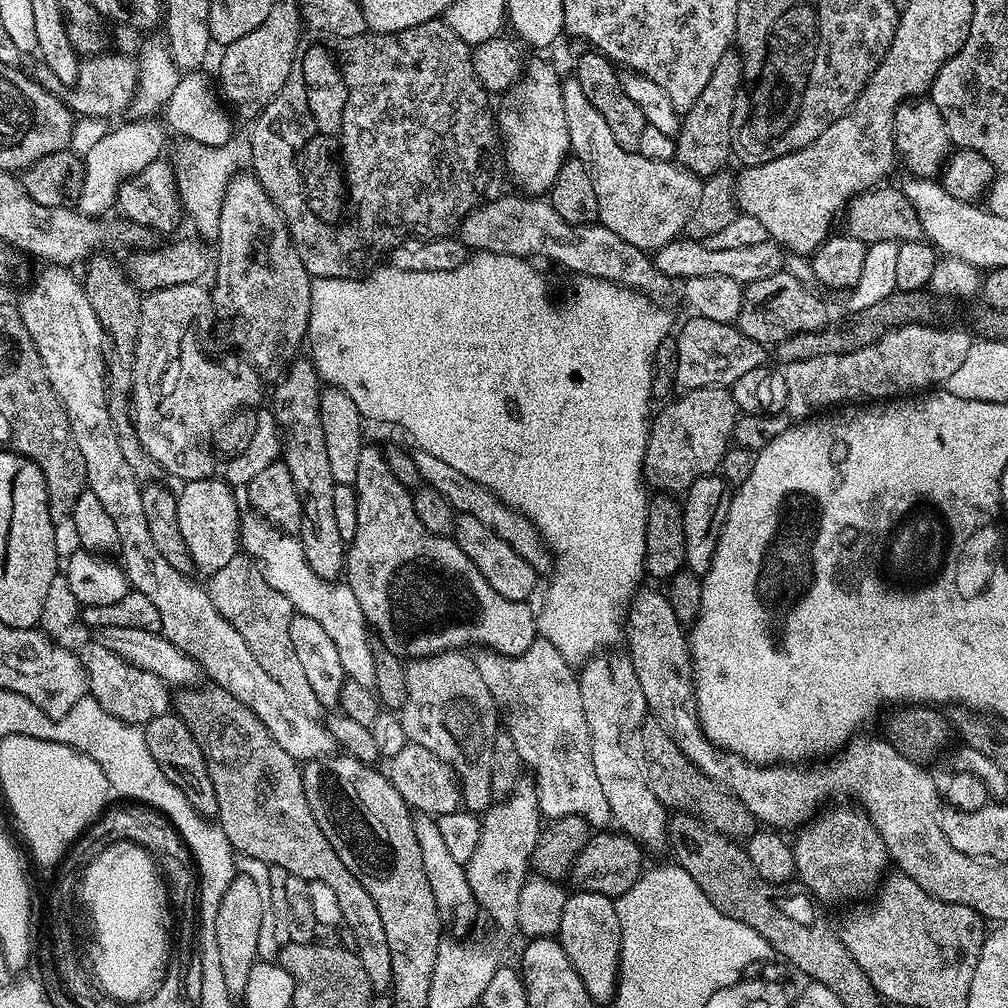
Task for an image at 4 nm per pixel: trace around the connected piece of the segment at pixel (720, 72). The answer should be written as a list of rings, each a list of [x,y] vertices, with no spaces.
[[[729,50],[718,58],[710,82],[706,82],[698,102],[683,113],[680,134],[676,141],[675,163],[690,170],[695,176],[707,178],[716,172],[725,171],[724,164],[733,155],[732,150],[732,110],[736,107],[736,97],[744,82],[744,60],[739,51]]]

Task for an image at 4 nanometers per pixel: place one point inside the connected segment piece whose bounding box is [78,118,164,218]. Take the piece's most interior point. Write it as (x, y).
(112, 159)

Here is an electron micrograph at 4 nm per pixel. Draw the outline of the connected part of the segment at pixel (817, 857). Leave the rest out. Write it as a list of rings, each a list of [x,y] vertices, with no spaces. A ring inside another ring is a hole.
[[[840,804],[829,812],[821,811],[811,823],[795,833],[796,844],[794,840],[791,845],[798,880],[800,876],[805,884],[801,885],[820,902],[843,897],[856,900],[862,895],[871,897],[890,868],[888,847],[882,834],[863,808],[848,804]]]

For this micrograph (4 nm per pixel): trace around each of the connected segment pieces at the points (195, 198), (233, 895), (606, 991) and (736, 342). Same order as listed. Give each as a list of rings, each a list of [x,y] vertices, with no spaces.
[[[181,139],[181,144],[176,148],[174,171],[176,173],[176,187],[180,193],[180,203],[183,211],[192,219],[192,224],[197,228],[199,235],[205,241],[215,241],[218,234],[218,218],[222,210],[222,198],[228,189],[228,183],[237,175],[236,156],[231,152],[231,147],[211,148],[198,141]]]
[[[248,874],[240,875],[233,875],[228,883],[226,894],[222,894],[216,919],[216,941],[218,958],[222,966],[222,978],[226,982],[226,990],[234,998],[243,997],[246,982],[250,978],[250,970],[258,962],[258,932],[266,921],[264,915],[266,897],[259,892],[258,886]]]
[[[573,891],[562,906],[558,939],[566,958],[570,958],[574,970],[578,970],[578,978],[582,978],[593,1001],[607,1001],[616,986],[620,958],[620,927],[615,899],[593,892]]]
[[[697,314],[690,316],[684,324],[684,333],[675,337],[680,375],[678,384],[681,389],[731,386],[749,370],[765,367],[765,345],[759,344],[754,338],[746,338],[735,323],[723,324]]]

